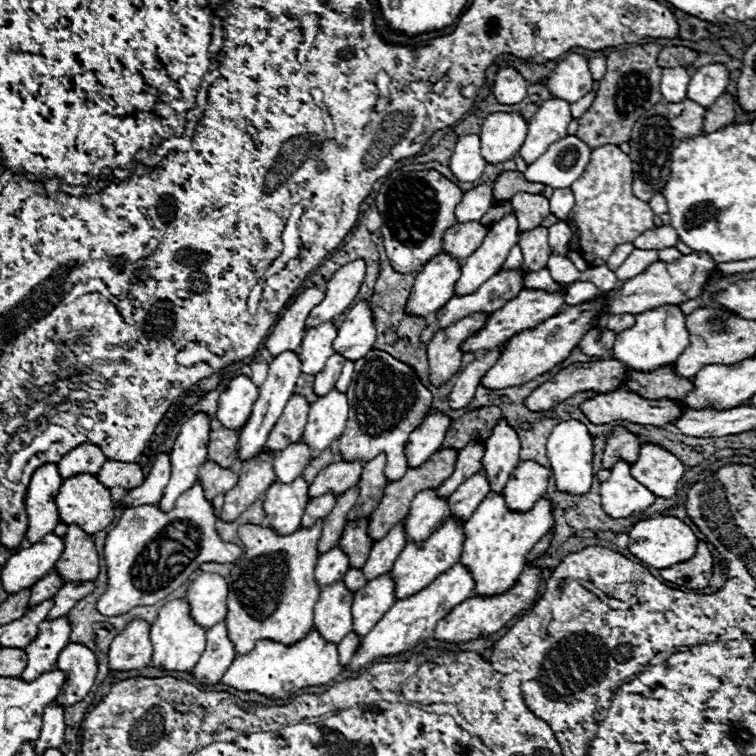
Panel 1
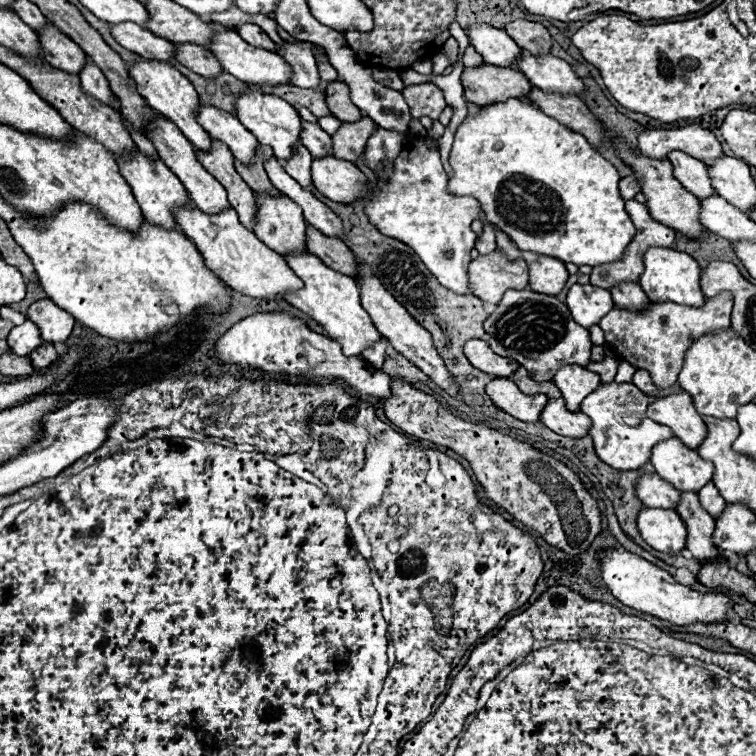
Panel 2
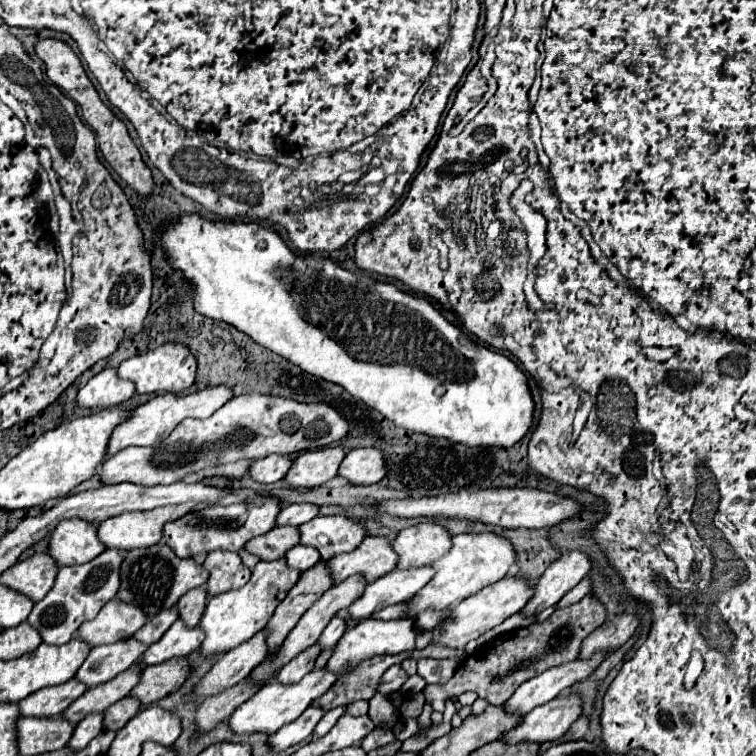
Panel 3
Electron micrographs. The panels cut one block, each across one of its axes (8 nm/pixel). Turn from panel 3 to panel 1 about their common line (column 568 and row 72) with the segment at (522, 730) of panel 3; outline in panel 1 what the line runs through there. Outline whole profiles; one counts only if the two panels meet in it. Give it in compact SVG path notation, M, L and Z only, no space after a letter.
M708 64L698 68L688 84L686 98L710 108L718 96L726 92L730 74L726 72L724 64Z

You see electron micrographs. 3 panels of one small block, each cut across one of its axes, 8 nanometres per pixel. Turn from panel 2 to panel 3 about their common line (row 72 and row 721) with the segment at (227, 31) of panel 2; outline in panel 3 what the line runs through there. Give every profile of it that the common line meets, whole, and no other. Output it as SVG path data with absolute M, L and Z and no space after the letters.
M316 668L310 674L306 674L300 682L294 684L280 684L280 682L268 682L262 686L248 702L238 706L234 714L230 716L230 728L238 734L252 734L252 732L278 732L284 724L294 722L316 698L326 694L326 690L336 682L340 674L332 674L326 668Z

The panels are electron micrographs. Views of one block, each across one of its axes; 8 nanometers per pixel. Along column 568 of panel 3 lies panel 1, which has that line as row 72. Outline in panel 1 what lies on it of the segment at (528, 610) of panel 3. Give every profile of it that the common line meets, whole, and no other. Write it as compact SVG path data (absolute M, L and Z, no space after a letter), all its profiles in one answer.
M568 54L546 78L546 88L550 90L552 98L560 98L570 104L586 96L592 86L594 80L588 70L588 60L580 54Z

